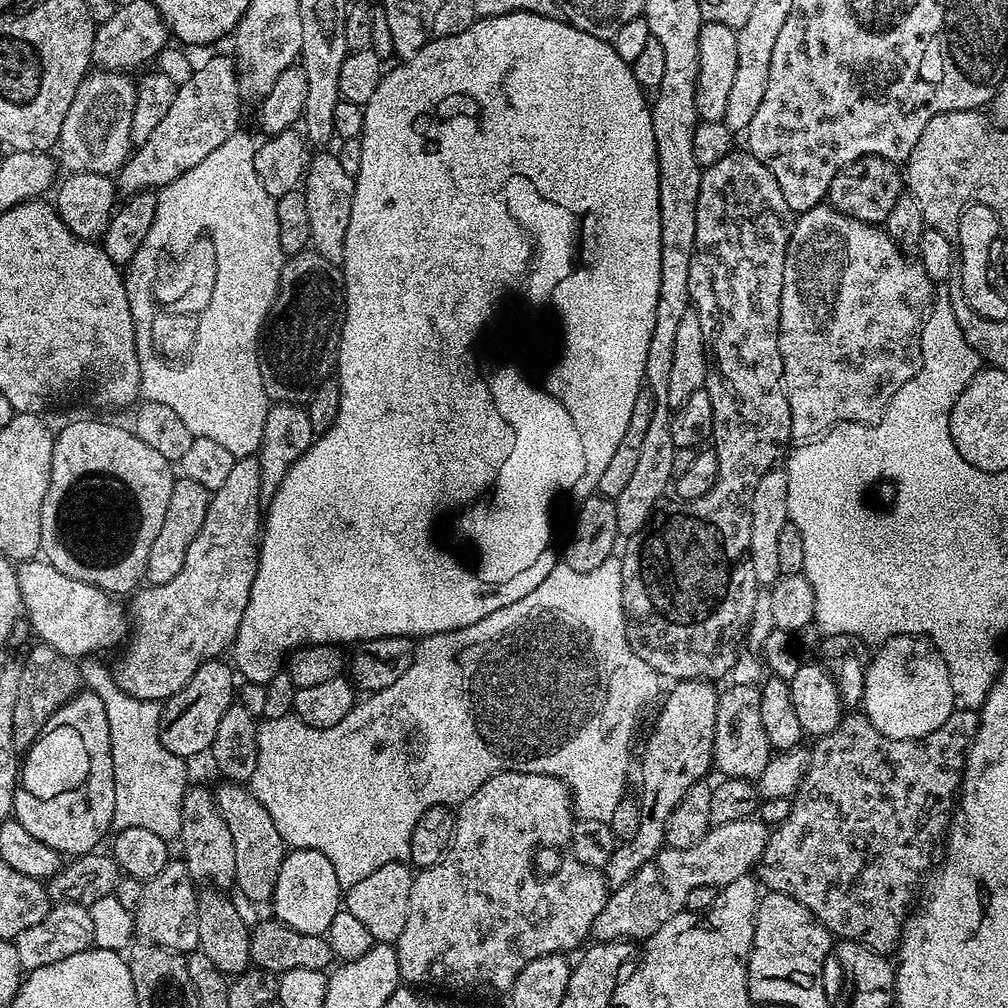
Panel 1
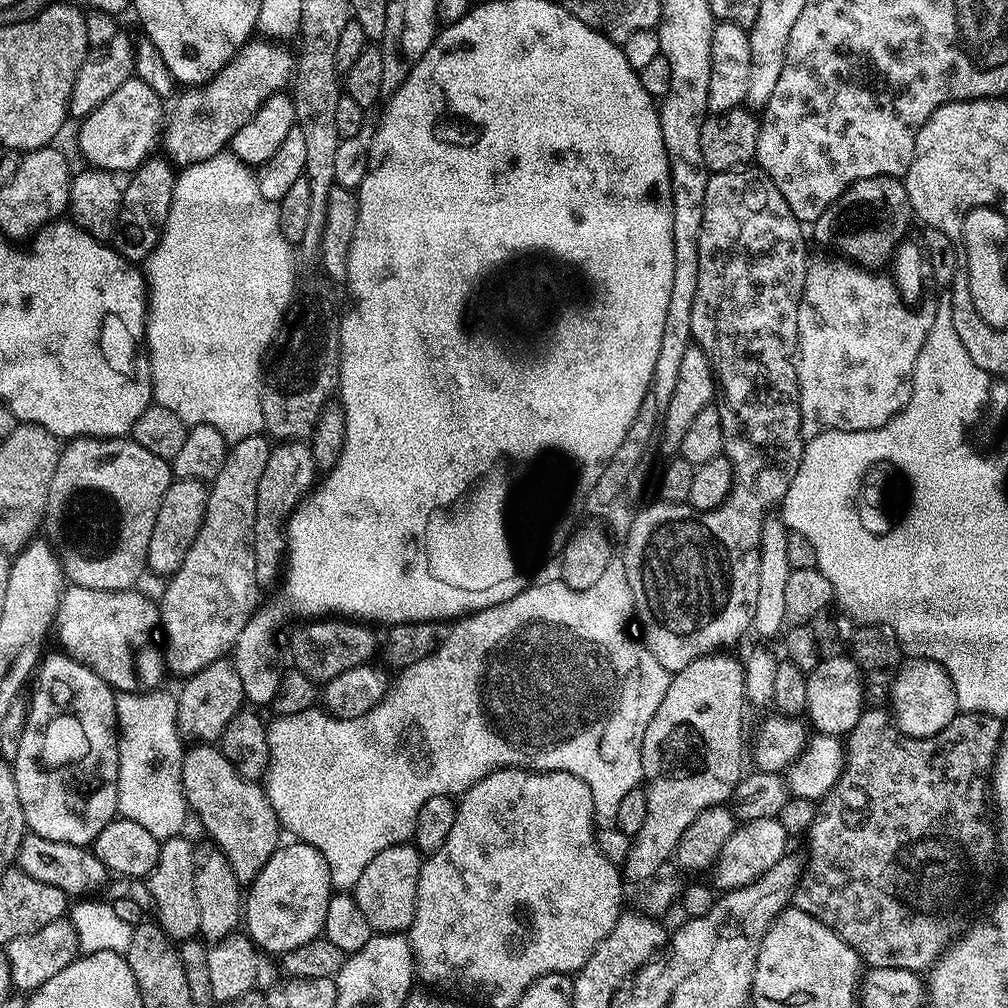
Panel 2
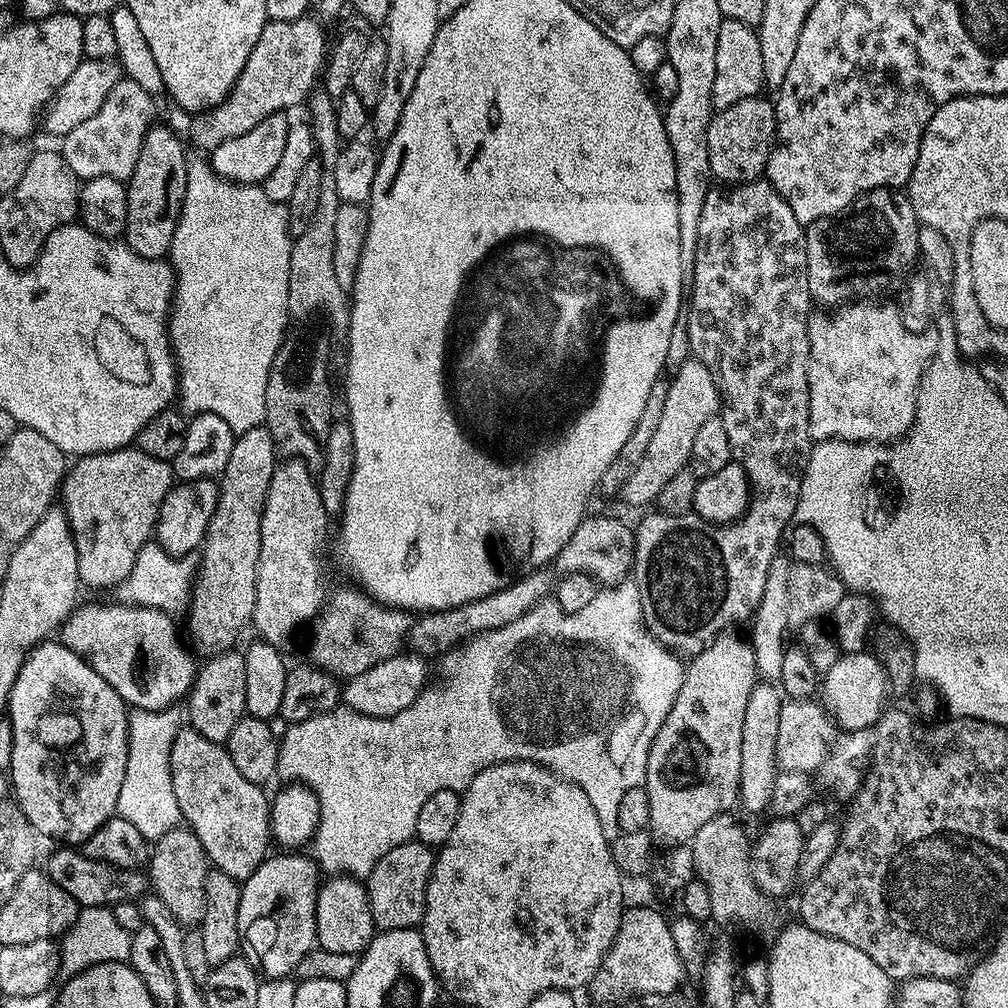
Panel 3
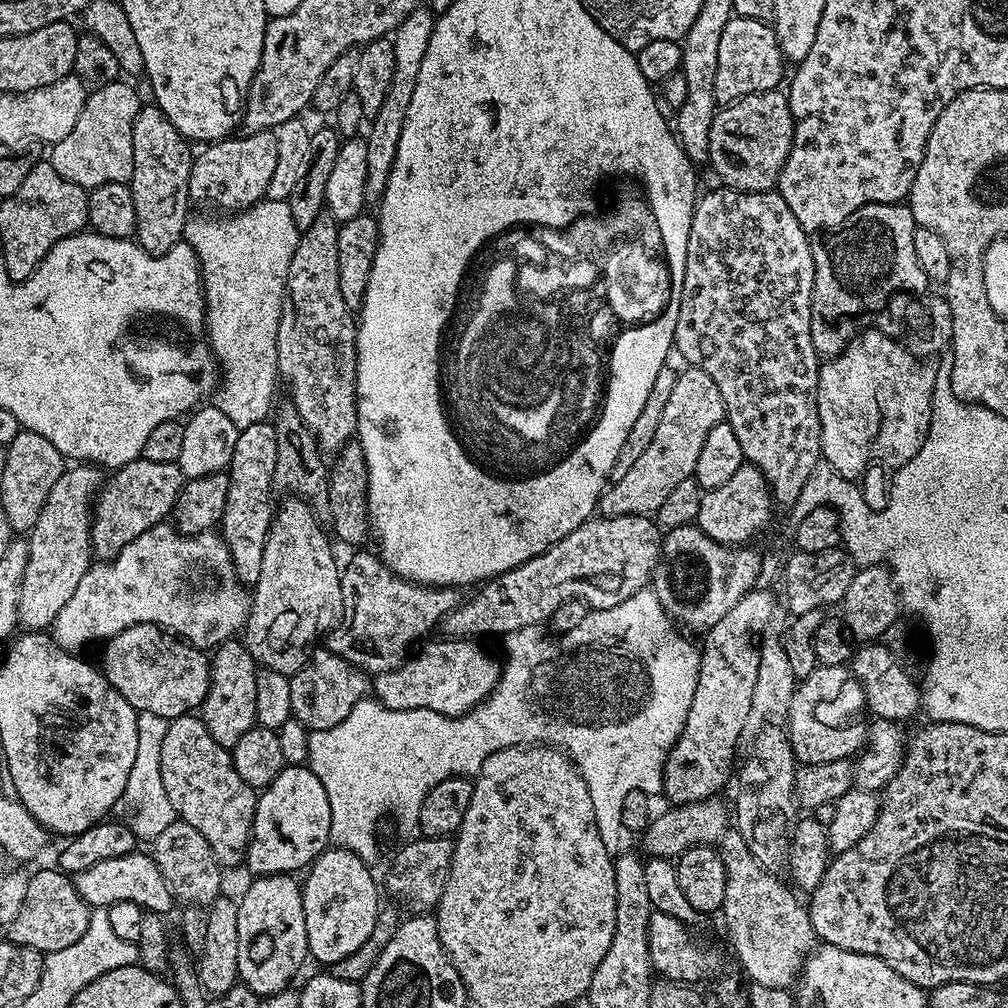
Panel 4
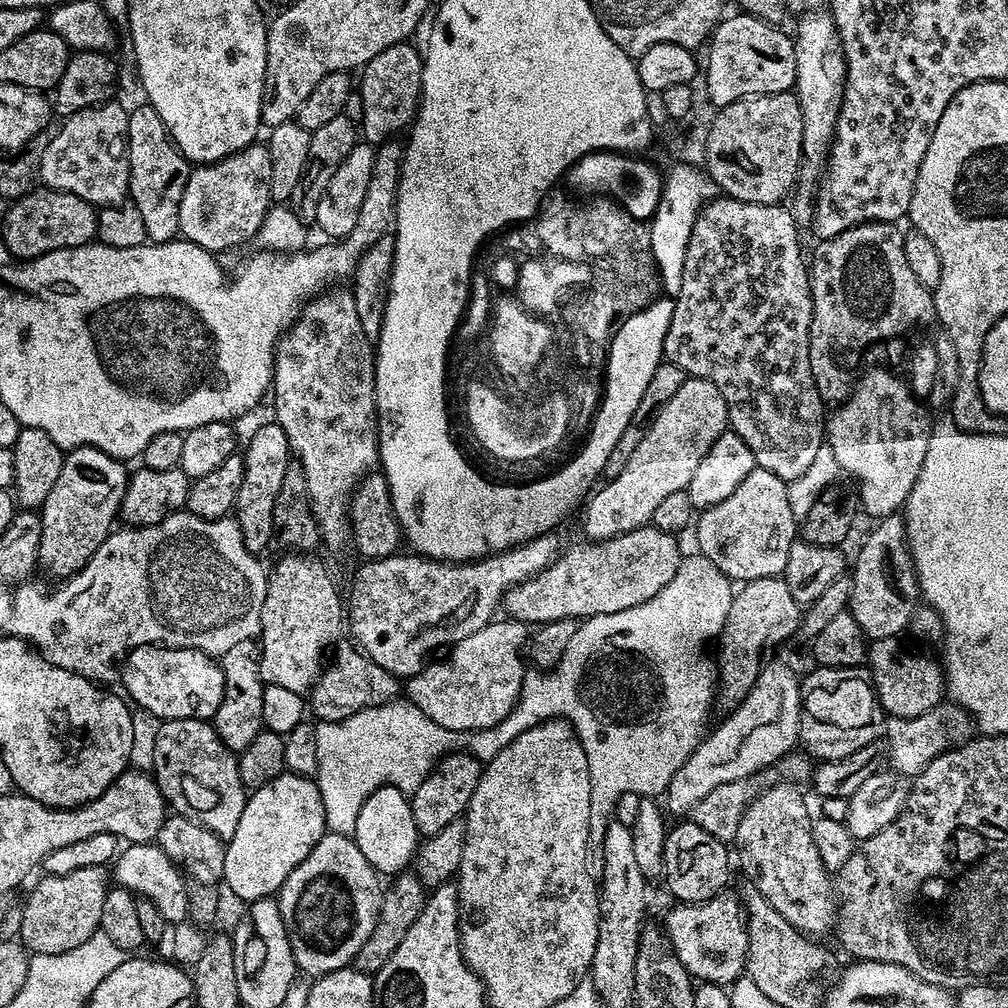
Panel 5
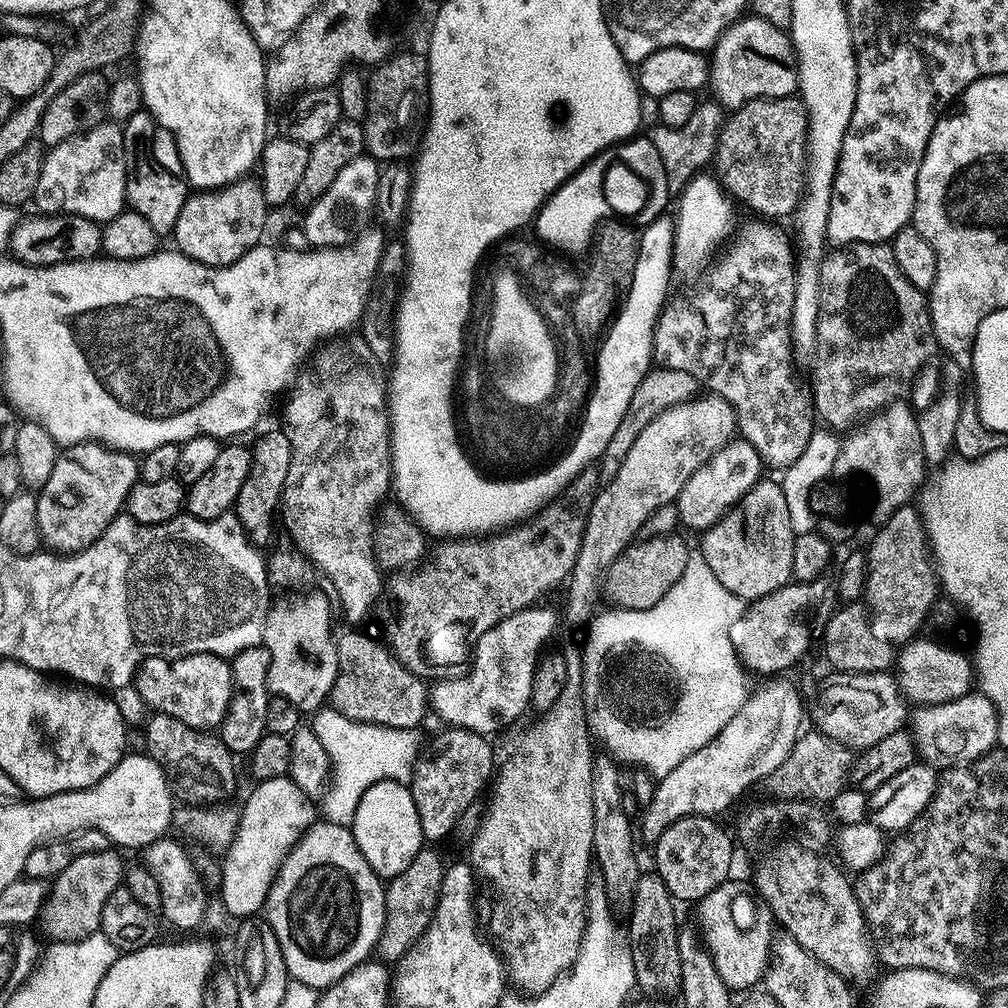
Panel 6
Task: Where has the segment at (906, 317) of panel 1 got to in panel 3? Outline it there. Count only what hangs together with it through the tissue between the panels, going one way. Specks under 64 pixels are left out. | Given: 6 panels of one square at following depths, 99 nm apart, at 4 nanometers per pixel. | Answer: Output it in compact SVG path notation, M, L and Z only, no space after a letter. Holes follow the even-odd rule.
M848 302L837 307L829 320L823 320L817 314L808 317L808 341L810 342L810 360L808 361L808 385L810 386L810 426L808 435L813 441L821 440L855 440L857 442L895 442L908 435L916 417L916 403L918 390L928 368L928 363L934 358L938 350L939 335L935 331L911 332L906 326L901 309L892 304L868 304L872 302Z

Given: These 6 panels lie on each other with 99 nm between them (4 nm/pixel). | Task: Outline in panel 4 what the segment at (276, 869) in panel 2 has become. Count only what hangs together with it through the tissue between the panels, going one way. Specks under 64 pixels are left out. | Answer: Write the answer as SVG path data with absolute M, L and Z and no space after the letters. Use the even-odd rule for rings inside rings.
M281 874L279 876L256 876L253 884L244 892L244 897L239 897L236 909L238 910L238 977L248 989L255 992L257 996L273 996L275 992L283 992L289 987L288 984L296 976L296 971L303 966L304 960L309 959L308 943L306 942L306 930L304 929L304 915L300 905L301 881L292 874Z

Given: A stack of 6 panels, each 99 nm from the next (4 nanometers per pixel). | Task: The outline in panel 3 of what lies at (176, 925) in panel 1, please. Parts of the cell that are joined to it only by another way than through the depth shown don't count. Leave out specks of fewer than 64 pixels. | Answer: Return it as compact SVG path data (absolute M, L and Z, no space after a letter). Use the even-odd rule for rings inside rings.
M181 826L162 834L162 838L154 841L150 848L150 855L146 865L146 880L150 885L151 891L156 893L162 902L166 902L166 907L170 909L170 914L182 926L199 926L202 922L202 914L206 910L206 874L210 870L210 861L202 842L192 833L191 828Z

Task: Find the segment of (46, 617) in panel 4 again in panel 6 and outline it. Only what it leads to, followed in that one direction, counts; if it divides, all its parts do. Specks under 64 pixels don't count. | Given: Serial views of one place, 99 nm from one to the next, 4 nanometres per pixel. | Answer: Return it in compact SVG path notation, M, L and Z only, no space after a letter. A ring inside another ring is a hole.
M95 442L69 444L57 455L54 470L36 496L43 543L56 554L84 552L125 511L130 490L138 482L135 455Z

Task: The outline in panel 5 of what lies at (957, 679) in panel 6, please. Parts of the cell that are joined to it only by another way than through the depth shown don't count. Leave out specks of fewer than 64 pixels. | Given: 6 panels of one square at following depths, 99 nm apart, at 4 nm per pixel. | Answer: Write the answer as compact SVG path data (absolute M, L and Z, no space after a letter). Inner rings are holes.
M899 639L873 640L870 644L867 667L876 690L876 699L889 717L914 718L937 707L946 696L946 673L939 663L916 652L903 652Z

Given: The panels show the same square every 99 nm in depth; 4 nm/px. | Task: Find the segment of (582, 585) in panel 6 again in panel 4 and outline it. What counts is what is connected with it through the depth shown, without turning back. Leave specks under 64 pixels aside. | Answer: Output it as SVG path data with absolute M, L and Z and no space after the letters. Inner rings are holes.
M691 366L685 367L676 377L674 390L670 393L670 399L666 402L666 407L662 409L662 419L658 422L658 431L655 432L650 446L641 456L634 466L630 466L626 478L622 482L612 484L600 497L598 512L600 516L647 516L655 514L658 506L662 506L664 501L674 486L678 482L686 482L693 479L692 471L694 466L698 466L698 453L702 450L703 443L706 442L706 434L714 430L714 426L725 423L724 403L722 394L718 394L718 385L706 370L698 370Z

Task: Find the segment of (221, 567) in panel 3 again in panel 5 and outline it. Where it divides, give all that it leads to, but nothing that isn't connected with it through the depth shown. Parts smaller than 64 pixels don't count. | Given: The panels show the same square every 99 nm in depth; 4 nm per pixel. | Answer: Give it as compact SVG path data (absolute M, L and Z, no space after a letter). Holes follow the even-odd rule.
M275 422L264 424L249 438L248 445L242 448L242 455L244 473L242 484L236 495L234 519L246 542L246 550L260 554L263 553L263 548L274 540L272 527L274 498L278 498L278 490L282 488L282 478L286 478L290 467L288 436L280 424Z

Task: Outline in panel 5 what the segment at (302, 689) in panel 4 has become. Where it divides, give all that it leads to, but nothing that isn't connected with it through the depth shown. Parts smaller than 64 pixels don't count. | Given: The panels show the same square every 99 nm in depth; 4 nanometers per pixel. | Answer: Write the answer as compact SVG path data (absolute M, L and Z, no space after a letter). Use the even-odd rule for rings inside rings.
M351 643L335 645L330 659L325 663L320 677L312 685L306 696L306 704L317 721L329 724L350 718L367 708L377 708L391 704L397 699L396 691L401 691L402 684L397 677L391 676L378 662L365 656L359 648Z

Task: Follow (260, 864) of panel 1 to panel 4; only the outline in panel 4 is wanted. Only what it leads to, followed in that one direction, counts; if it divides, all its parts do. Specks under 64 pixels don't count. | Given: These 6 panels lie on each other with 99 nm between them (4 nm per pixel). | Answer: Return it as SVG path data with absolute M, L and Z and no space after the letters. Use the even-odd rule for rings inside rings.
M189 714L169 719L166 738L162 741L162 786L166 786L166 798L170 798L170 806L174 806L177 817L194 826L194 830L198 830L198 834L210 842L210 850L219 864L228 869L245 859L258 792L238 778L231 751L218 746L218 742L210 738L210 730L206 730L199 715Z

